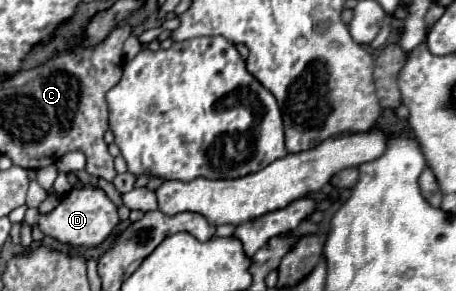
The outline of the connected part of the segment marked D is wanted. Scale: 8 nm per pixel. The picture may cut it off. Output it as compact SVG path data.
M83 186L73 188L69 194L65 194L61 204L51 214L41 216L37 208L28 208L24 222L39 224L43 234L49 234L61 242L69 242L73 246L97 246L111 234L113 226L119 222L119 216L117 206L107 198L107 194L99 186Z

